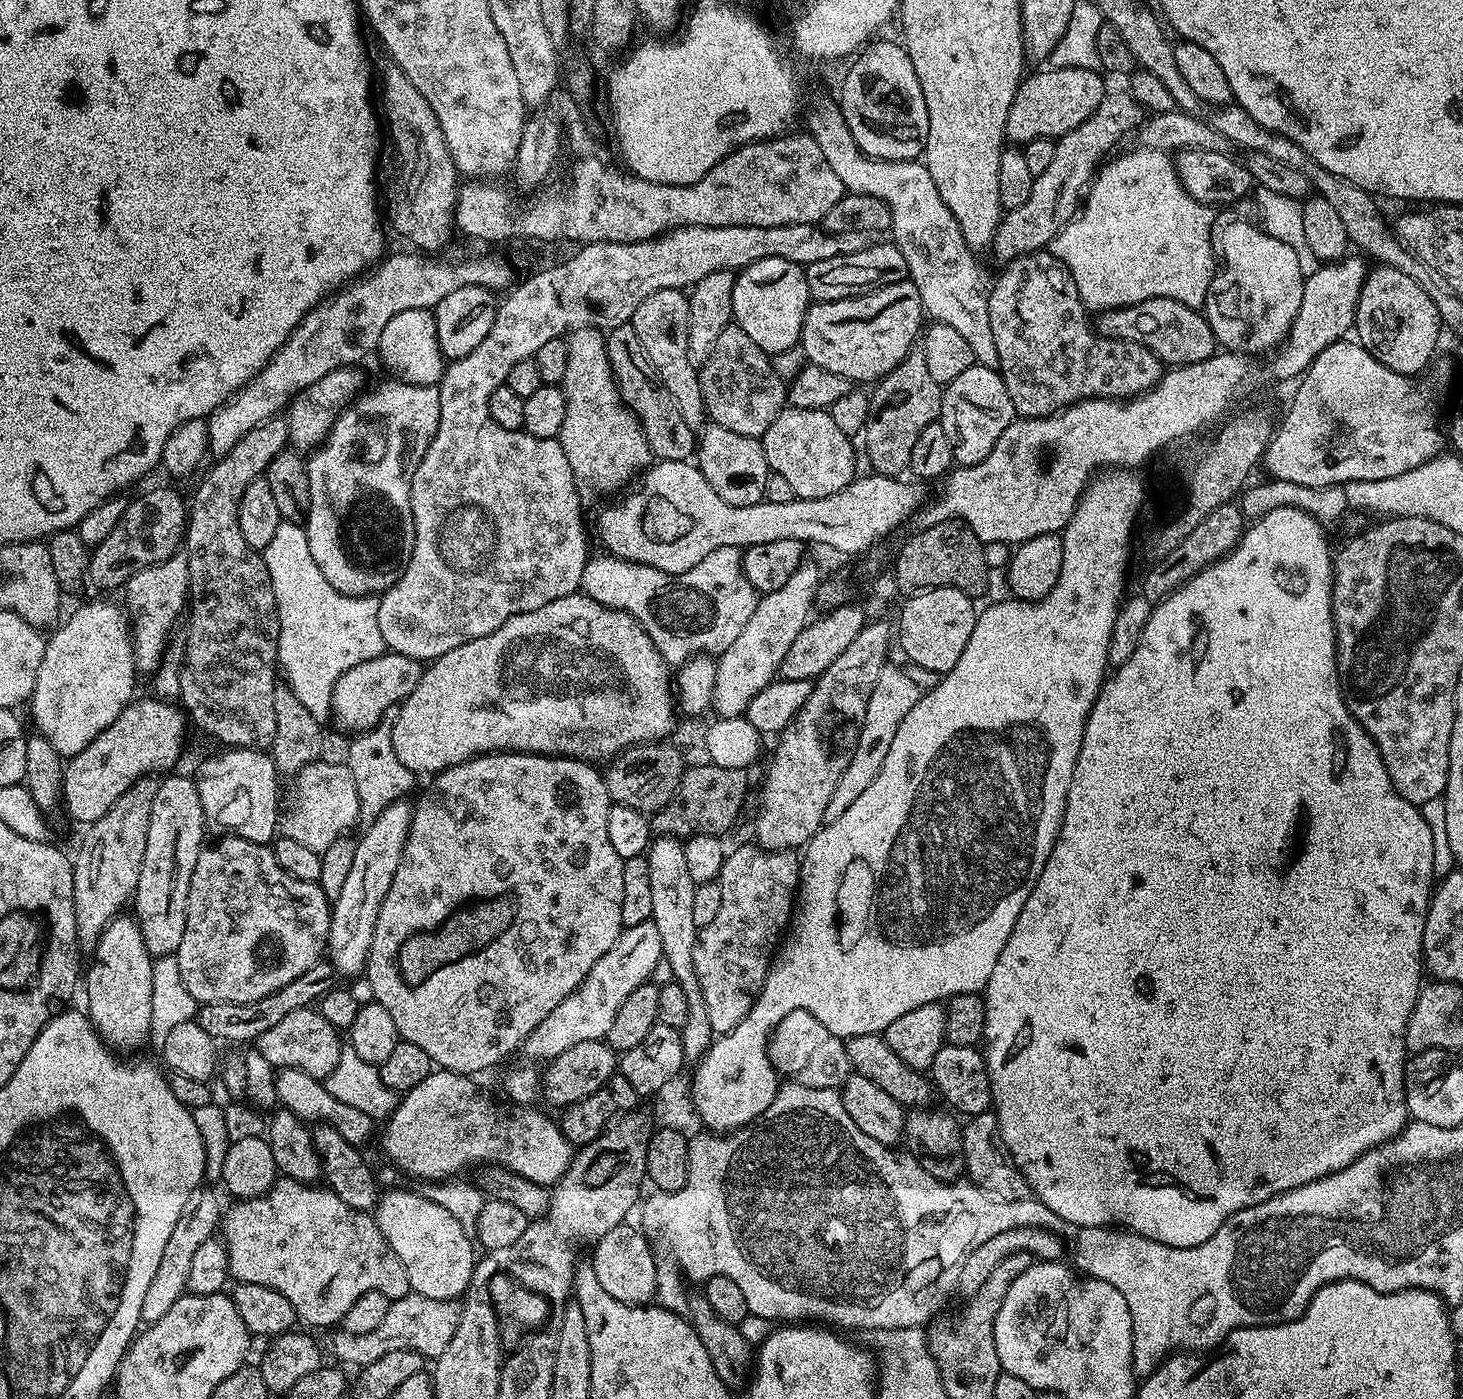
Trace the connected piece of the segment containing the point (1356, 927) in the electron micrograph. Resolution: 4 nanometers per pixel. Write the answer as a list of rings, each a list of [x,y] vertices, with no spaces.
[[[1302,509],[1270,510],[1245,527],[1240,545],[1229,556],[1222,557],[1187,580],[1174,594],[1153,607],[1146,622],[1146,630],[1142,630],[1138,650],[1134,650],[1128,661],[1105,679],[1094,706],[1088,711],[1082,746],[1078,750],[1078,762],[1070,778],[1060,833],[1052,844],[1050,858],[1046,858],[1046,866],[1042,866],[1042,874],[1034,890],[1030,890],[1030,898],[1026,898],[1026,906],[1022,906],[1018,914],[1018,922],[1014,922],[1014,930],[1010,930],[1010,938],[1006,938],[1006,946],[1002,946],[1002,954],[998,954],[998,962],[994,962],[994,974],[990,974],[988,984],[984,987],[982,995],[985,1028],[982,1051],[988,1067],[992,1103],[1003,1147],[1016,1169],[1026,1178],[1031,1195],[1041,1200],[1056,1215],[1057,1221],[1064,1223],[1065,1220],[1068,1224],[1076,1224],[1077,1229],[1119,1226],[1166,1246],[1198,1246],[1214,1235],[1222,1222],[1238,1214],[1238,1210],[1258,1206],[1258,1202],[1266,1202],[1271,1196],[1294,1190],[1318,1178],[1326,1178],[1350,1166],[1371,1148],[1393,1140],[1404,1129],[1405,1124],[1409,1123],[1404,1089],[1404,1043],[1406,1026],[1422,987],[1420,972],[1422,976],[1424,927],[1428,902],[1434,891],[1434,838],[1430,838],[1430,826],[1426,826],[1426,818],[1422,818],[1419,807],[1406,802],[1406,798],[1402,798],[1392,785],[1378,746],[1372,741],[1370,734],[1362,730],[1344,701],[1336,669],[1336,631],[1332,621],[1334,552],[1333,549],[1328,549],[1324,530],[1326,528],[1323,523]]]

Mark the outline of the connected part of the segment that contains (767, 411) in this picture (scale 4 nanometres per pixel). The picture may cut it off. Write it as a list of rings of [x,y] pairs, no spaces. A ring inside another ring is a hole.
[[[735,322],[726,325],[718,334],[718,338],[714,338],[712,349],[708,351],[708,357],[699,365],[698,371],[707,419],[718,426],[726,426],[726,430],[734,430],[734,434],[763,437],[770,422],[774,422],[774,418],[778,418],[778,414],[786,407],[786,382],[778,378],[778,374],[774,374],[769,353],[754,346],[746,330],[742,330]]]

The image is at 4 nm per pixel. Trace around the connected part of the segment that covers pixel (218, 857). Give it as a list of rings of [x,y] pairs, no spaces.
[[[235,834],[205,843],[198,854],[194,874],[190,874],[190,894],[186,898],[186,934],[175,952],[178,970],[186,990],[194,994],[197,1005],[214,1002],[258,1002],[325,955],[332,921],[332,904],[317,882],[294,878],[278,866],[275,851],[269,845],[250,842]]]

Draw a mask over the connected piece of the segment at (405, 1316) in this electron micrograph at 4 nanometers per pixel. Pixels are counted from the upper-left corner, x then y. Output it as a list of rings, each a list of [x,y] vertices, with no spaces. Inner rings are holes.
[[[409,1290],[402,1298],[392,1301],[386,1318],[370,1334],[350,1334],[340,1330],[332,1340],[332,1348],[340,1360],[363,1366],[390,1354],[390,1350],[414,1350],[425,1358],[435,1358],[450,1346],[454,1330],[458,1330],[461,1305],[450,1300],[435,1300]]]

